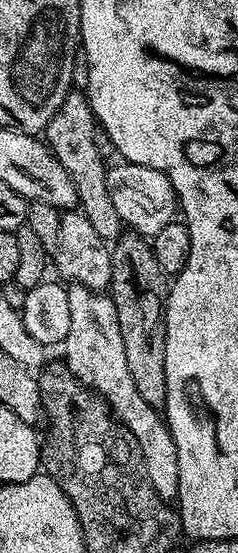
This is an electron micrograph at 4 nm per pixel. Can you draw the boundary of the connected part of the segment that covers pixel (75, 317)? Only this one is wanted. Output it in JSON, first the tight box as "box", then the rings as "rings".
{"box":[61,284,179,503],"rings":[[[72,284],[67,289],[69,295],[69,335],[61,346],[61,352],[67,356],[66,368],[80,383],[88,389],[94,389],[100,397],[106,401],[115,419],[119,421],[137,439],[141,447],[141,455],[145,459],[145,471],[149,471],[149,479],[157,491],[159,497],[171,503],[179,495],[179,468],[177,467],[177,447],[171,438],[171,432],[167,430],[167,423],[164,414],[153,408],[141,397],[141,391],[137,391],[133,383],[133,375],[129,375],[129,363],[125,363],[125,343],[121,339],[121,327],[117,323],[117,311],[110,296],[106,292],[96,291],[84,285]]]}

